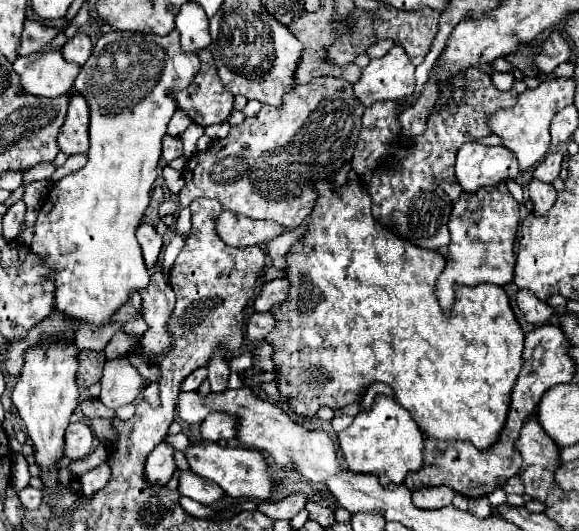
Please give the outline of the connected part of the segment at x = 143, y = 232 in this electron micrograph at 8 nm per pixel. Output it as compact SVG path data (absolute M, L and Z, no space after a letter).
M139 225L139 229L137 229L137 241L139 241L141 249L143 249L145 265L149 269L153 269L157 265L157 259L159 259L161 247L163 247L163 237L155 231L155 227L151 227L151 225Z

